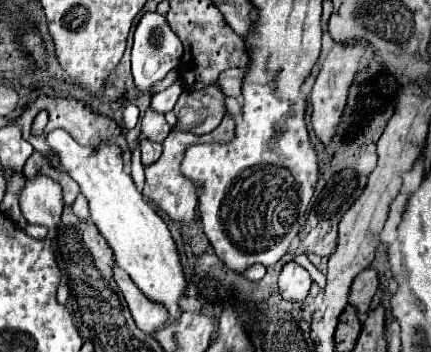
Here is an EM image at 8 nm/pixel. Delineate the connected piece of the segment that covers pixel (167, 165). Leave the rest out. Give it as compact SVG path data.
M224 116L224 120L220 122L220 126L216 130L212 130L210 134L204 134L204 136L196 136L196 134L190 134L190 132L182 132L178 128L174 128L166 140L164 140L164 152L162 152L162 158L158 162L154 162L152 166L144 166L144 172L146 172L146 184L144 184L144 198L152 200L154 204L158 204L174 222L178 224L192 224L194 222L194 216L196 216L196 206L198 206L198 194L196 194L196 186L182 176L180 172L180 164L184 160L184 150L192 144L228 144L232 142L234 138L234 128L236 128L236 122L232 116Z

